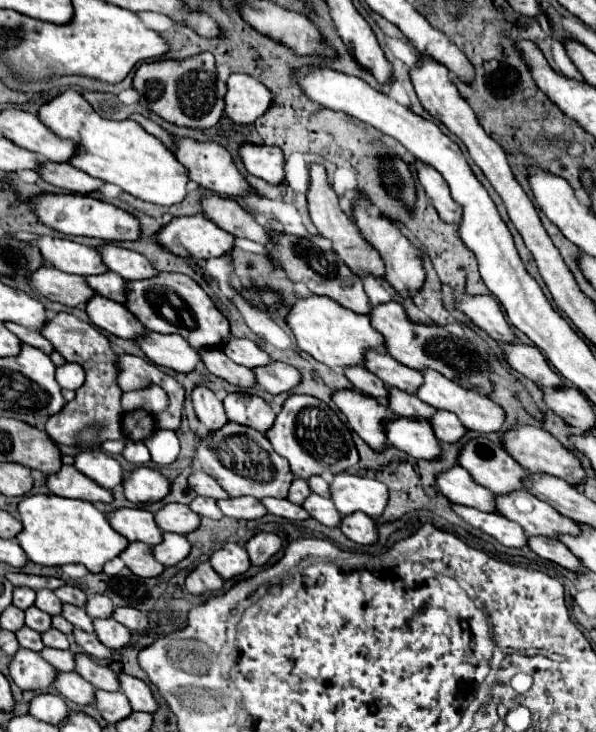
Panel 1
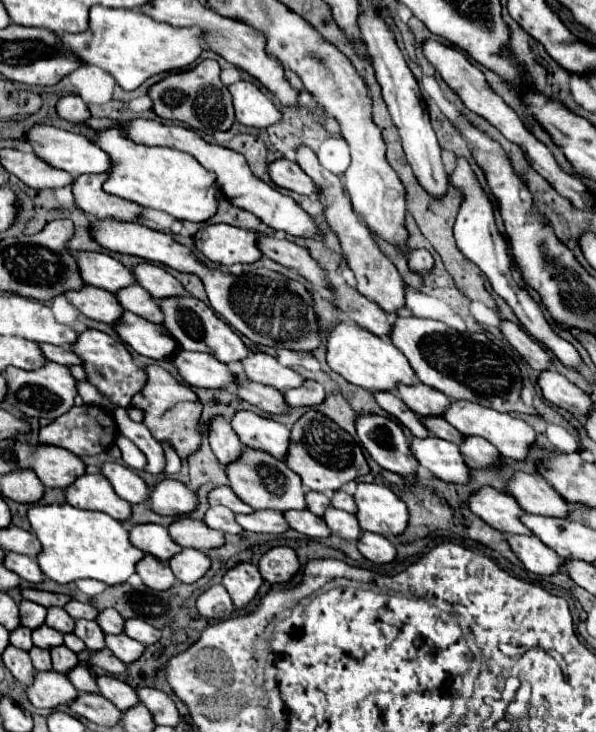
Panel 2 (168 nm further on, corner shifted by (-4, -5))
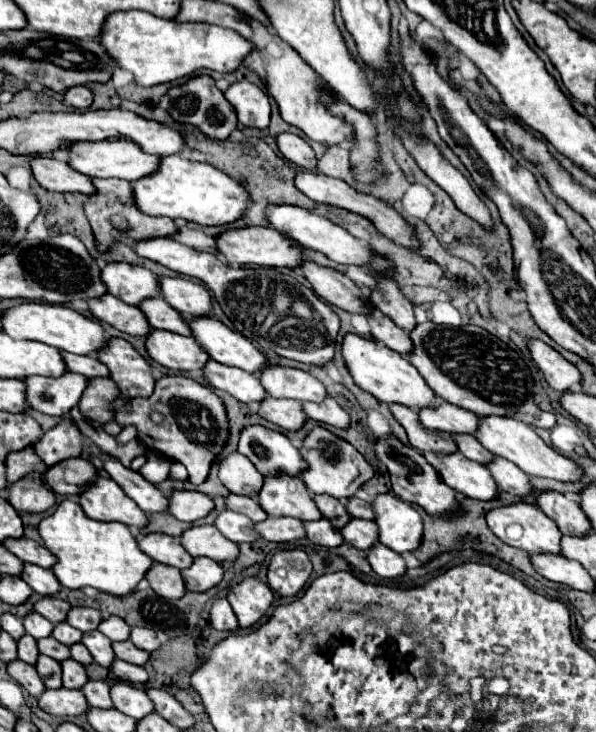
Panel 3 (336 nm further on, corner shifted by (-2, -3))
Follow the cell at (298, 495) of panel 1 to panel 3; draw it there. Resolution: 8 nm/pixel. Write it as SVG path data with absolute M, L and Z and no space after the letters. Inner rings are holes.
M319 494L313 500L315 500L321 516L325 520L329 520L333 524L333 528L341 528L341 526L345 526L345 522L351 520L351 516L345 512L345 506L341 500L327 496L327 494Z

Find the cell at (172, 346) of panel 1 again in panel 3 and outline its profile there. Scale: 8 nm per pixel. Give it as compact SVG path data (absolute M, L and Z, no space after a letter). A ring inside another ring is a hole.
M207 360L207 364L203 366L203 374L211 388L223 390L239 402L261 402L267 396L265 388L257 382L257 376L245 370Z

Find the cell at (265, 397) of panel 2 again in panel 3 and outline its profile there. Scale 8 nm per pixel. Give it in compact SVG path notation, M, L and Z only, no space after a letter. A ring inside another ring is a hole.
M267 396L259 402L259 416L285 430L299 430L307 418L301 408L301 402L273 396Z

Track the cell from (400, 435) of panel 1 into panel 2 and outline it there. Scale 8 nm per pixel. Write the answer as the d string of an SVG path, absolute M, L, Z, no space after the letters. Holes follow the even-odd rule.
M435 436L429 438L413 438L411 452L419 460L423 468L427 468L431 474L435 474L443 482L455 482L463 484L471 480L471 470L463 462L459 446L451 446L453 442L439 440Z

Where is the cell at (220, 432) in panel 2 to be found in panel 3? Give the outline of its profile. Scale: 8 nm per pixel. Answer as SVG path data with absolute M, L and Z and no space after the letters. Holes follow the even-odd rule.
M231 452L227 458L219 462L219 480L225 484L229 492L237 492L243 496L257 496L257 488L261 488L261 474L241 452Z

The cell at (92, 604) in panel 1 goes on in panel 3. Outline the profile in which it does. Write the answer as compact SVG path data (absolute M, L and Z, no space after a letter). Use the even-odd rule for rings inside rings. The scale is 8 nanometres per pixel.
M109 616L105 620L101 620L99 630L111 638L111 640L127 640L129 638L129 626L125 624L125 620L121 620L119 616Z

